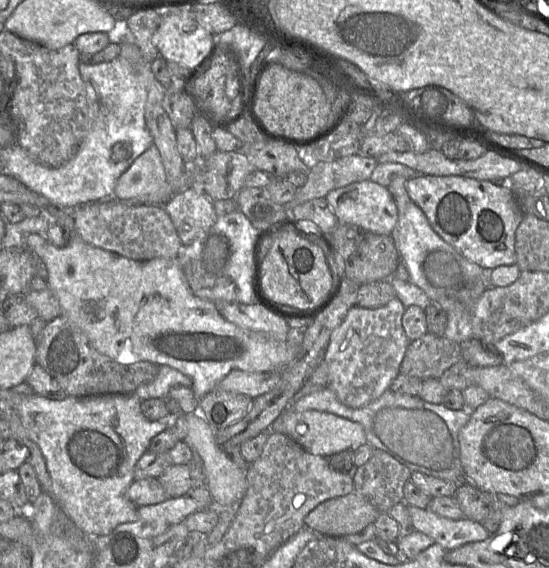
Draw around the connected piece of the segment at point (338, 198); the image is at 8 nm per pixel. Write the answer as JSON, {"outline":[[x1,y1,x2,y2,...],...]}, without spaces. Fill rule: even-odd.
{"outline":[[370,180,334,189,324,198,340,223,355,225,377,235,392,235,397,225,398,211,392,195,387,188]]}

